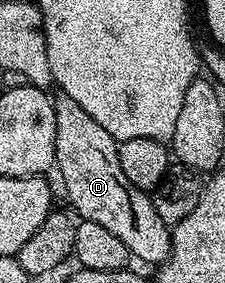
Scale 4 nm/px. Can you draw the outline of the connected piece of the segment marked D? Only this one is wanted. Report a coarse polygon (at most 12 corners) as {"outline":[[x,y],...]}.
{"outline":[[52,97],[55,172],[81,220],[161,265],[170,225],[119,166],[119,141]]}

